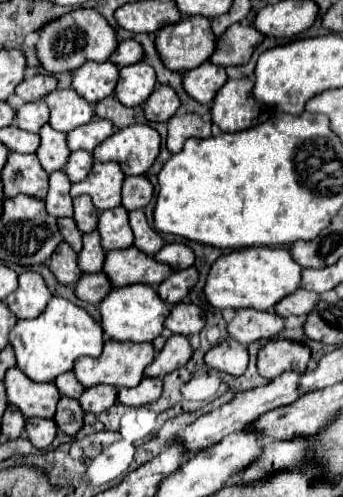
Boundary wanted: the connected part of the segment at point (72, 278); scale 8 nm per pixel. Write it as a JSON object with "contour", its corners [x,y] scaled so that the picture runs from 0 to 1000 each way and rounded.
{"contour":[[[175,489],[163,509],[152,513],[140,537],[157,545],[163,561],[187,573],[222,569],[239,553],[233,537],[227,537],[227,509],[198,493],[198,489]]]}

